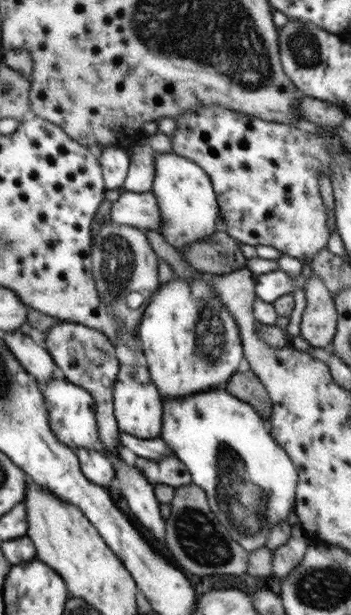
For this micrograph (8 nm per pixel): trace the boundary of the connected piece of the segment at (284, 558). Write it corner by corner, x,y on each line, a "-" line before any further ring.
301,525
291,526
289,541
272,551
272,579
274,581
285,579
303,561
304,553
311,542
312,539
306,535

